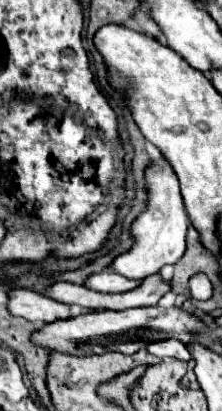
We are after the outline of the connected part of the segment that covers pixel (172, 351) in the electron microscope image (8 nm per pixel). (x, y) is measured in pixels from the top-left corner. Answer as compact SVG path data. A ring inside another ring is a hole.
M174 339L150 343L146 349L148 349L152 355L160 357L160 359L166 359L166 357L174 357L174 359L180 359L180 361L190 361L190 359L192 359L192 355L190 355L190 351L186 349L186 345L182 345L180 341L174 341Z

